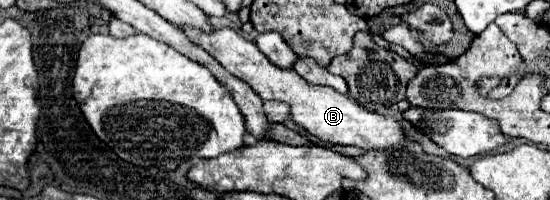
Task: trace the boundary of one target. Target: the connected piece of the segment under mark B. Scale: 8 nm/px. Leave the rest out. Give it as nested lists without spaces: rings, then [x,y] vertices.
[[[182,27],[182,33],[188,35],[192,43],[206,49],[214,59],[218,59],[220,65],[224,65],[232,75],[246,81],[258,95],[262,95],[264,101],[278,99],[288,103],[290,117],[300,127],[320,137],[322,141],[340,143],[340,145],[358,145],[364,149],[400,149],[408,145],[408,139],[404,137],[400,123],[396,119],[372,113],[360,107],[350,97],[334,91],[332,87],[308,83],[296,71],[274,65],[262,51],[258,51],[258,47],[250,39],[242,37],[232,27],[214,27],[210,33],[200,31],[196,27]]]

